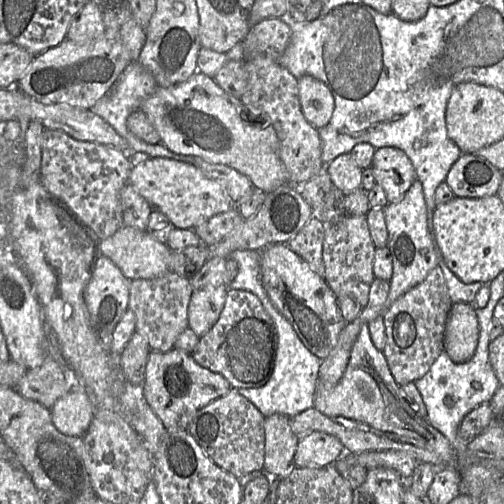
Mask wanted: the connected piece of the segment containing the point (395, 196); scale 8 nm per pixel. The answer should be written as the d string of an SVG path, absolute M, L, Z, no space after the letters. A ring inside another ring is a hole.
M395 147L375 149L370 167L375 183L383 188L388 203L399 202L417 179L408 156Z

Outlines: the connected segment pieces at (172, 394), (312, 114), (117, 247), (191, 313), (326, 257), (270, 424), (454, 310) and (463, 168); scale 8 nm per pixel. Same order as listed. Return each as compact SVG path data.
M173 348L167 352L150 351L142 384L145 399L166 431L187 430L198 410L225 396L232 386L220 374L200 366L182 350Z
M305 75L297 80L300 107L305 119L316 129L327 125L334 111L334 99L320 80Z
M123 226L112 236L100 240L102 256L109 258L129 281L154 279L167 271L170 249L142 230Z
M227 287L194 290L188 305L188 328L201 338L217 322L223 310Z
M341 215L325 224L322 247L323 279L336 297L348 296L361 307L367 305L369 289L374 279L374 252L366 215Z
M273 414L265 418L264 473L285 477L294 467L299 438L290 427L290 417Z
M452 303L444 330L444 351L455 363L468 361L474 354L479 338L479 325L474 305Z
M461 154L452 164L444 182L454 196L484 197L497 194L502 175L485 158L475 154Z

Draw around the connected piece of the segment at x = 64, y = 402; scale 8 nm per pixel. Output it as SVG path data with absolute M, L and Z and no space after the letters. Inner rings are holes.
M78 387L53 405L51 419L61 434L82 437L90 427L95 411L96 407L86 390Z

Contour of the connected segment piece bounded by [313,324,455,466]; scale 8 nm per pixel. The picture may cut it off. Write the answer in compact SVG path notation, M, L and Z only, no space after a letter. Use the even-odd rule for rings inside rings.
M367 324L361 325L340 380L333 388L317 384L313 407L330 418L363 422L383 432L413 438L438 454L443 460L443 466L454 461L455 450L449 440L425 418L417 415L403 397L383 352L374 346L370 338Z

